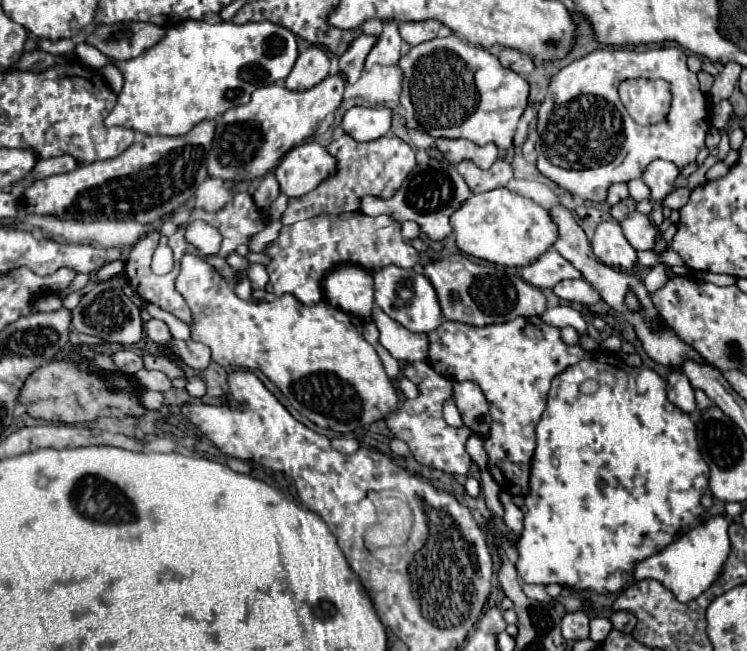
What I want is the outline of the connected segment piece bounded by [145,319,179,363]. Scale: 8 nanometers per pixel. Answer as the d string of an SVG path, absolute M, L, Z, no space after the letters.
M151 319L149 323L145 323L145 333L147 333L147 337L149 337L153 343L157 343L157 345L159 345L159 349L161 349L161 355L163 355L163 357L173 359L173 361L177 361L177 363L179 363L179 359L177 359L177 357L173 357L173 351L171 351L171 349L167 349L167 343L169 343L173 337L171 337L171 333L169 333L169 327L167 327L163 321Z

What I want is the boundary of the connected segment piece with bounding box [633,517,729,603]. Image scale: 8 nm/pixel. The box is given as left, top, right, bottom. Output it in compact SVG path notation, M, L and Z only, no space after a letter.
M709 517L707 521L691 529L687 535L667 545L663 551L635 563L633 577L637 581L639 579L659 579L659 583L663 583L669 591L673 591L673 595L681 603L687 603L699 597L719 577L719 567L723 567L723 559L727 559L729 555L727 527L729 525L723 517Z

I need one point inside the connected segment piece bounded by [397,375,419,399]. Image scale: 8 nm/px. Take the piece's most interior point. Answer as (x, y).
(407, 388)

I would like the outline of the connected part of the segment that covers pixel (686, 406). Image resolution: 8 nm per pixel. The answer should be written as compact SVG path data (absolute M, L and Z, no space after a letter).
M671 373L667 377L667 399L683 413L693 413L697 409L693 399L693 387L685 373Z

